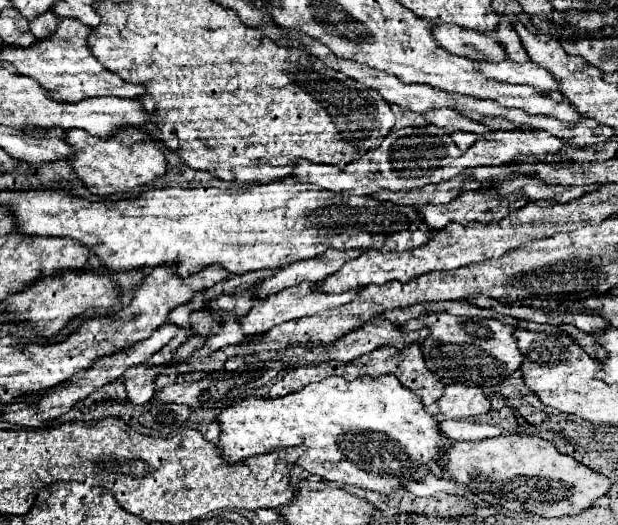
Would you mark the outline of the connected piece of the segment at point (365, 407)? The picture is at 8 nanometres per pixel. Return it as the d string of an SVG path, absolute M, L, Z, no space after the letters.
M391 374L353 382L329 376L289 396L249 396L225 408L217 416L217 424L221 438L215 446L227 462L303 444L305 452L297 466L323 480L339 480L375 492L393 492L411 478L419 478L425 462L435 462L441 446L451 444L439 434L435 418L423 410L419 398Z

